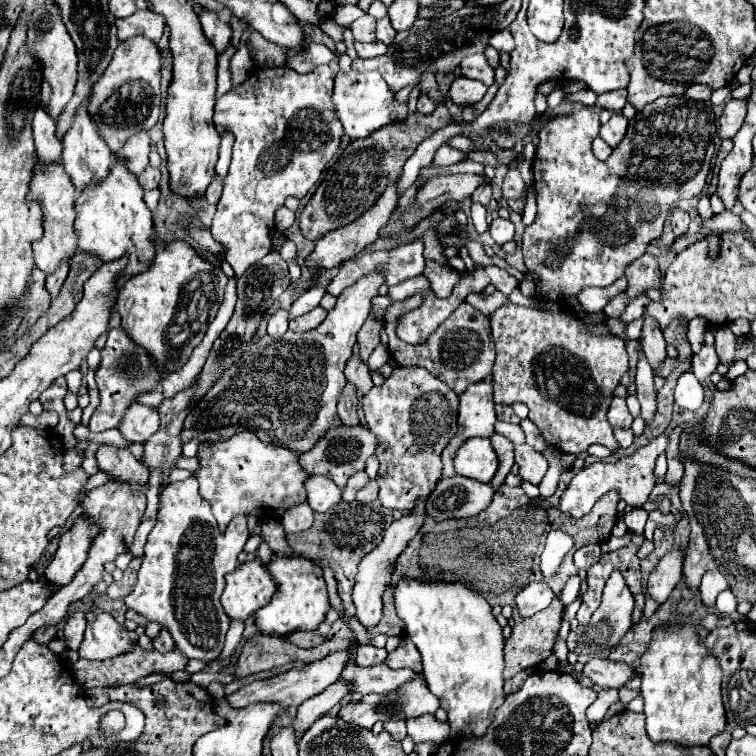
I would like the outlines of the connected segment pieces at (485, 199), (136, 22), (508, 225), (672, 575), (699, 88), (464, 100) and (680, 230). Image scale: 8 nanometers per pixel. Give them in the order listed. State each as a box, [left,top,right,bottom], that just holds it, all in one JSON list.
[[472,184,492,206],[116,10,164,42],[488,218,514,244],[646,548,684,604],[684,84,712,100],[448,76,486,108],[672,208,690,238]]

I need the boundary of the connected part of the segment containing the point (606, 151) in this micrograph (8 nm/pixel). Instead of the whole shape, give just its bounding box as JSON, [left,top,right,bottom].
[592,137,612,161]

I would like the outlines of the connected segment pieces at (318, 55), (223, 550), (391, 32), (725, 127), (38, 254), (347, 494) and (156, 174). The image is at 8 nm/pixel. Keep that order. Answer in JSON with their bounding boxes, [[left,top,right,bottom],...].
[[286,43,335,74],[124,476,250,662],[378,18,396,44],[718,98,748,138],[28,162,78,274],[342,472,368,502],[138,166,160,190]]

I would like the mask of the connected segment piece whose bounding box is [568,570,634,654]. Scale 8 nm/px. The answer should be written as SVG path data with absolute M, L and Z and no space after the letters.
M614 570L614 574L608 578L604 592L602 592L602 604L598 606L592 620L588 622L588 626L578 626L576 632L570 632L568 636L568 648L570 652L576 654L598 654L598 652L610 652L620 638L630 630L632 622L632 610L634 610L634 598L622 578L622 574L618 570Z

